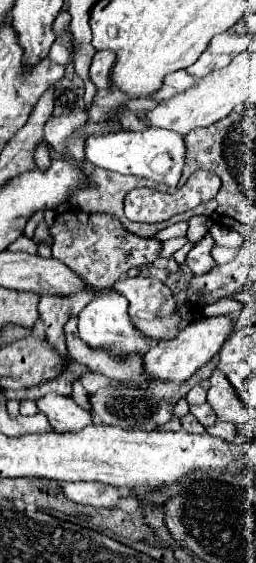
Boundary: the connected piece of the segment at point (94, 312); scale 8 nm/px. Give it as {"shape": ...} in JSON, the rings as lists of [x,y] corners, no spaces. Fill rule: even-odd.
{"shape":[[[115,291],[103,293],[95,297],[81,313],[79,313],[79,333],[81,339],[89,347],[103,347],[113,355],[129,355],[129,353],[139,353],[145,355],[149,351],[149,343],[145,337],[135,329],[127,315],[127,299]]]}

